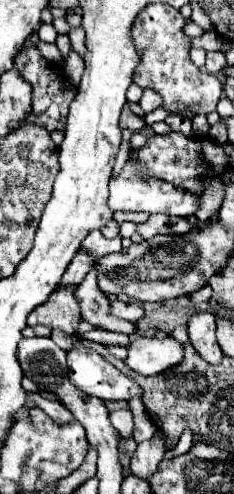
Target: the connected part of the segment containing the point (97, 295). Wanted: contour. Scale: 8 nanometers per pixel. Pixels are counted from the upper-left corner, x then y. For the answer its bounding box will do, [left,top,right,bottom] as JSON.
[76,269,136,335]

